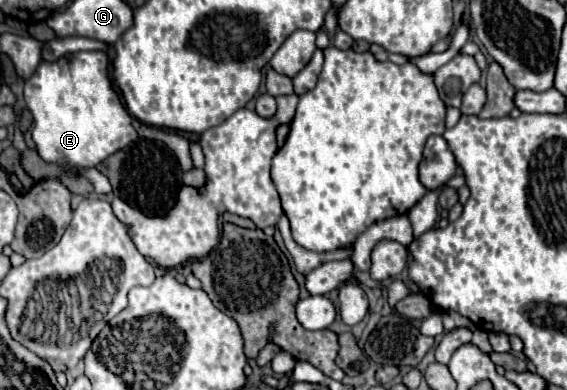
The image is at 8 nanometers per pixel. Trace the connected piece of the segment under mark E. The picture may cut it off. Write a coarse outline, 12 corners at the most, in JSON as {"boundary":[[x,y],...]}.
{"boundary":[[106,52],[40,60],[24,98],[46,162],[138,139]]}

